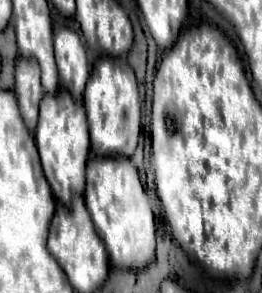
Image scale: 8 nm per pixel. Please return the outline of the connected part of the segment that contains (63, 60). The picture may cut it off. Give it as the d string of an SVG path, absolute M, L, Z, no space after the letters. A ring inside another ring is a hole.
M60 27L54 33L54 61L58 67L60 87L66 89L74 101L80 101L90 75L90 65L82 39L68 27Z

